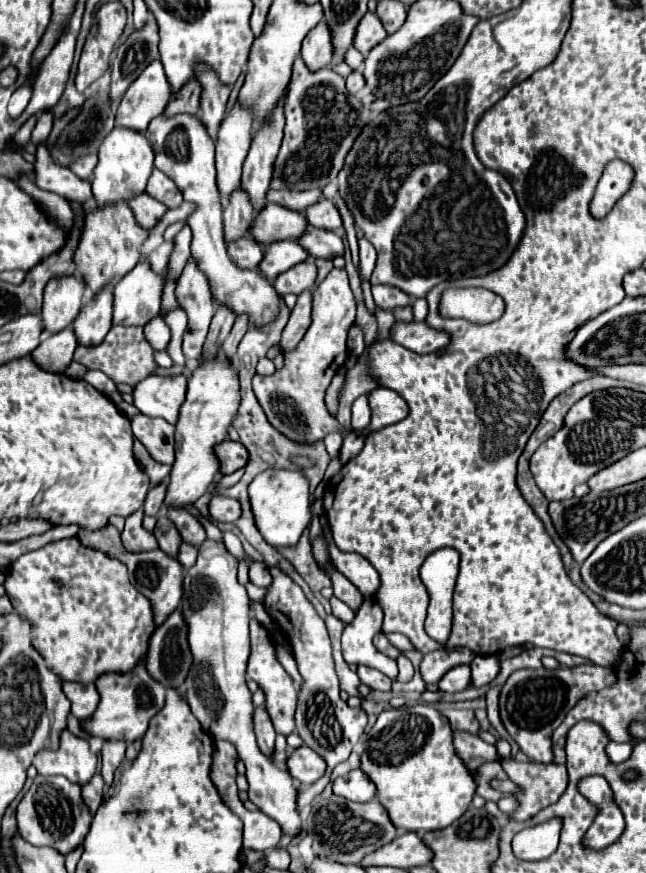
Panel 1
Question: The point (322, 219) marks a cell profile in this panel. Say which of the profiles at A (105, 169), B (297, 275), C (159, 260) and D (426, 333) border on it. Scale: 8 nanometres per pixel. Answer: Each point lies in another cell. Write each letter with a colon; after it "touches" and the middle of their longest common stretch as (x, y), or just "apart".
A: apart
B: apart
C: apart
D: apart

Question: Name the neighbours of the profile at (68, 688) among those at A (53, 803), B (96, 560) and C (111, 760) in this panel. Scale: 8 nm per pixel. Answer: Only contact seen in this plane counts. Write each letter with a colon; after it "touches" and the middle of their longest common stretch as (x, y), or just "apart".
A: apart
B: touches (79, 681)
C: apart

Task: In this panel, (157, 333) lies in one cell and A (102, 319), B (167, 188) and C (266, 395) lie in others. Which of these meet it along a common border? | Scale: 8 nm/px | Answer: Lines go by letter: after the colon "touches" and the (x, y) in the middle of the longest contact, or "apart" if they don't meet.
A: apart
B: apart
C: apart

